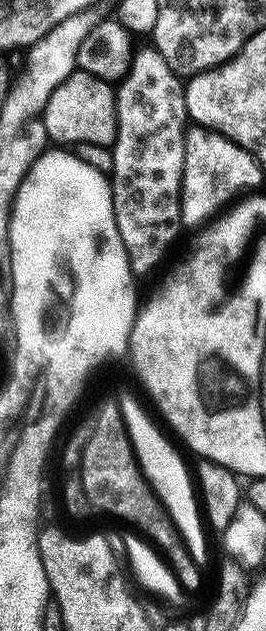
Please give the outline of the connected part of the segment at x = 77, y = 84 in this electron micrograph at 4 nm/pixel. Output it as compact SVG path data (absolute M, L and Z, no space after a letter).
M76 69L61 83L57 92L49 96L49 104L43 113L43 123L48 139L55 144L101 144L114 146L117 136L116 87L89 72Z

